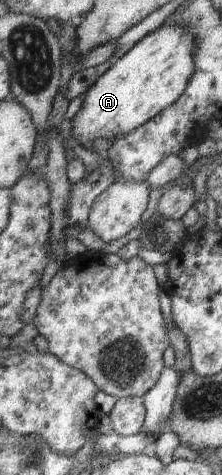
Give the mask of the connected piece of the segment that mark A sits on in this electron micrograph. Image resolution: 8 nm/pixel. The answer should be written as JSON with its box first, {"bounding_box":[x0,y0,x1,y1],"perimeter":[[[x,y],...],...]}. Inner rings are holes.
{"bounding_box":[71,25,195,149],"perimeter":[[[182,25],[161,26],[119,57],[85,93],[86,98],[72,120],[71,134],[75,140],[86,149],[98,138],[113,143],[115,136],[130,133],[171,106],[183,94],[195,68],[193,36]]]}

